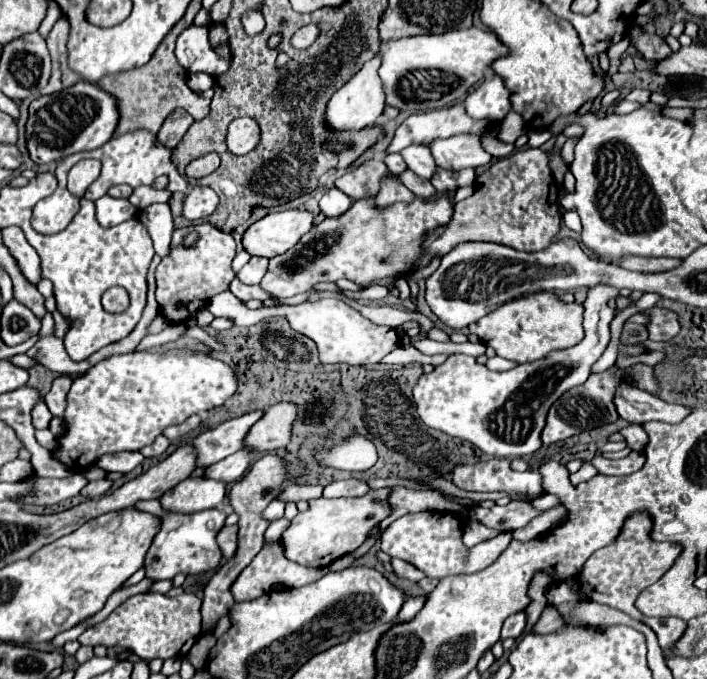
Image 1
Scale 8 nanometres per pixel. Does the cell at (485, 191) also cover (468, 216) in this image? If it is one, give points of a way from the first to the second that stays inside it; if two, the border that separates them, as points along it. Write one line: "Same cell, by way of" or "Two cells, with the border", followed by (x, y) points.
Same cell, by way of (478, 204)

